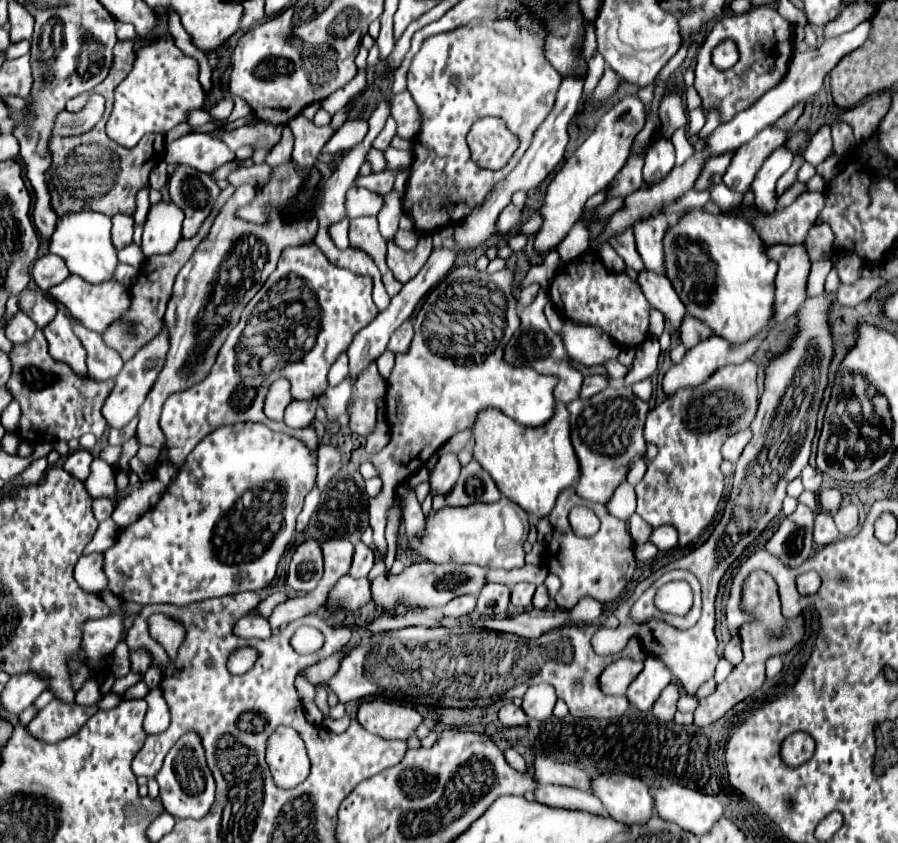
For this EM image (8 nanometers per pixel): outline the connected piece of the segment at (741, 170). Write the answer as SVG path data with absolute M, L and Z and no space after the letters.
M766 127L762 133L758 133L750 143L742 145L734 155L728 165L728 171L724 173L724 183L730 189L736 189L740 193L746 193L750 183L754 181L754 175L766 161L766 157L782 147L788 139L788 131L778 129L778 127Z

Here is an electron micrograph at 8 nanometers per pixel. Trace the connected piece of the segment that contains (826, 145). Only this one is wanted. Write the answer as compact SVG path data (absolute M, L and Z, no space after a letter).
M824 125L812 135L812 139L804 151L804 157L808 163L820 165L830 153L832 153L832 135L830 135L830 127Z

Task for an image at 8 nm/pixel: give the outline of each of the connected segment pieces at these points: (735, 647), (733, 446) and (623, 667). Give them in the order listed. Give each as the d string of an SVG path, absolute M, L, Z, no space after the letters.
M730 639L730 641L724 645L722 657L724 657L726 661L730 661L732 665L736 665L736 663L740 663L740 661L742 661L742 649L740 649L738 639Z
M746 429L746 431L738 431L738 435L732 435L730 439L726 439L726 443L724 443L724 447L722 447L722 455L724 455L724 459L736 463L750 439L752 439L752 431L750 431L750 429Z
M616 659L600 675L600 689L606 695L624 695L632 679L642 671L642 663L634 659Z

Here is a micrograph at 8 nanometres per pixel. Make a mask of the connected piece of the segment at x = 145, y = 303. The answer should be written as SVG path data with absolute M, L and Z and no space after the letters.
M229 185L226 189L222 189L214 205L212 205L208 219L206 219L204 225L200 227L198 235L194 235L192 239L182 239L182 241L178 243L176 251L172 251L170 255L152 257L152 259L146 263L146 267L142 269L144 273L140 273L140 275L136 277L136 281L134 281L134 285L132 285L132 289L130 289L130 293L132 293L132 307L130 307L130 311L128 311L118 323L114 323L114 327L110 327L110 331L106 331L106 335L102 335L104 341L106 341L106 345L112 347L112 349L116 349L124 361L132 359L132 355L134 355L138 349L142 349L150 339L154 339L154 337L162 331L162 325L164 325L162 319L164 319L166 305L168 305L168 301L170 301L172 285L174 285L174 279L176 279L178 271L180 271L180 269L184 267L184 263L192 257L192 253L194 253L196 247L200 245L200 241L208 235L214 217L217 216L221 207L233 195L234 191L235 187L232 185Z

